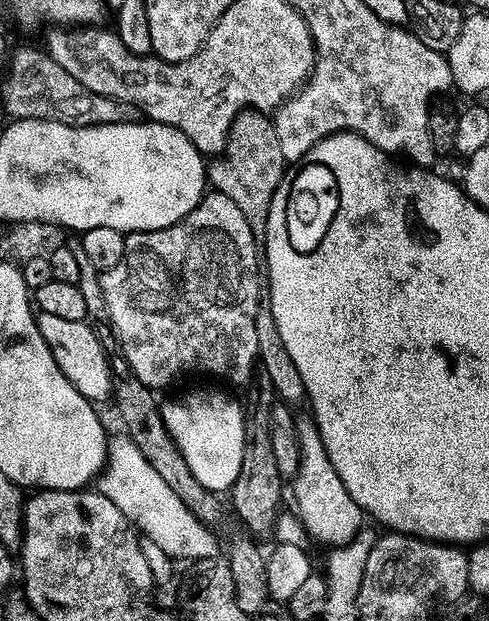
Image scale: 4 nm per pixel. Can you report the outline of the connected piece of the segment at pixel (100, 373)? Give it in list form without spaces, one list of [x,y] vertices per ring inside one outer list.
[[[44,313],[37,318],[37,323],[42,337],[51,347],[59,370],[74,384],[75,390],[92,404],[102,405],[107,400],[109,402],[115,390],[114,372],[110,369],[111,360],[98,337],[97,330],[89,322],[75,323]]]

